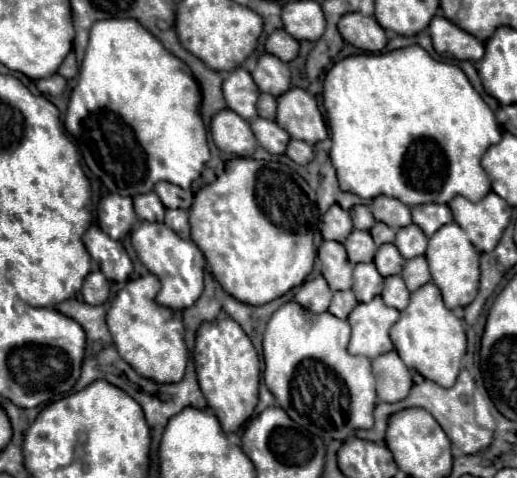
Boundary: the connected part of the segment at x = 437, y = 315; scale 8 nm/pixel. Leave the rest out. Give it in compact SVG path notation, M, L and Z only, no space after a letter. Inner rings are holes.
M428 282L412 294L408 308L400 312L400 320L390 328L390 338L409 369L444 388L450 388L456 382L456 376L462 368L460 360L466 354L464 322L444 306L436 284Z

